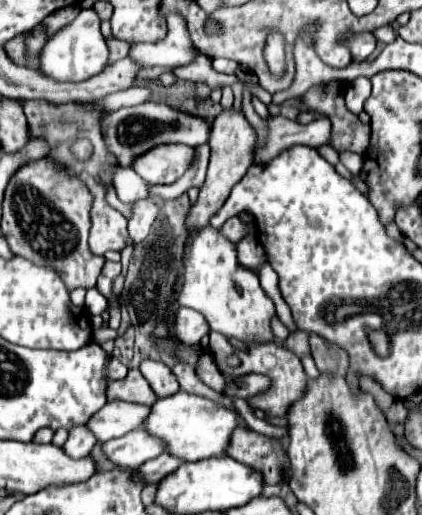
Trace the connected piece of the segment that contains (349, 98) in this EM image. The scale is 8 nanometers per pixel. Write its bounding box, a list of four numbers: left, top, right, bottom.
[344,77,372,113]

